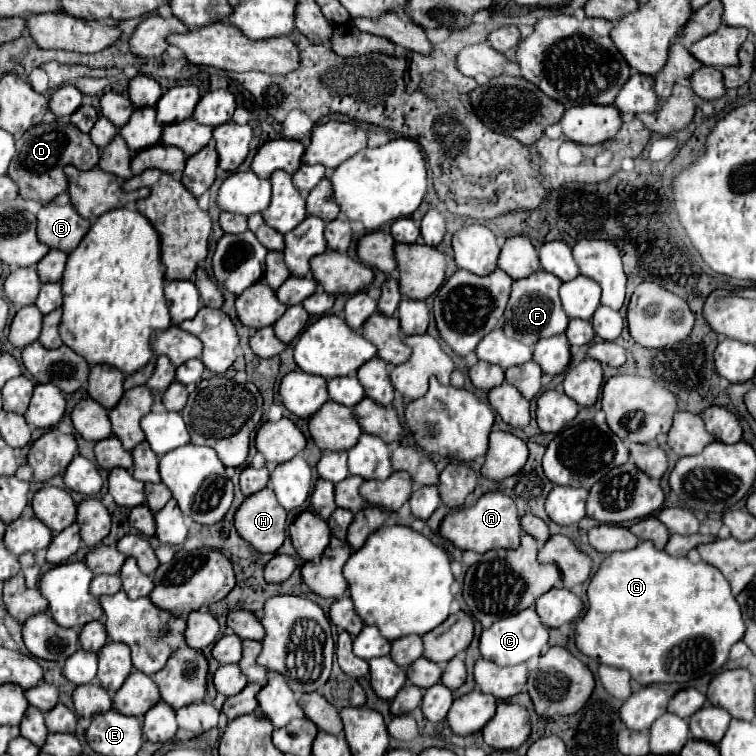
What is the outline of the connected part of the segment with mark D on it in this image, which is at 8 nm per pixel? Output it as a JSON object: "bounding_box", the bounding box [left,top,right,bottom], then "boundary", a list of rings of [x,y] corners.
{"bounding_box":[8,121,98,203],"boundary":[[[52,121],[32,127],[16,139],[16,157],[8,167],[8,177],[18,185],[18,195],[22,199],[32,199],[38,203],[50,203],[56,195],[68,189],[68,179],[64,175],[66,165],[74,165],[80,171],[92,169],[98,163],[98,147],[90,137],[78,131],[70,121]]]}

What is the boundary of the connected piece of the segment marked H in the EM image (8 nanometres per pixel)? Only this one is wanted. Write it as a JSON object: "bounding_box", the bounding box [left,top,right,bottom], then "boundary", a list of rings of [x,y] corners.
{"bounding_box":[234,487,286,553],"boundary":[[[270,487],[246,497],[234,513],[238,535],[260,553],[276,553],[286,535],[286,511]]]}

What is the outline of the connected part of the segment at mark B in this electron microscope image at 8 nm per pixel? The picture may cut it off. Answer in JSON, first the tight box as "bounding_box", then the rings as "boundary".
{"bounding_box":[38,205,90,251],"boundary":[[[44,205],[38,213],[38,239],[50,249],[74,251],[88,233],[90,221],[80,217],[72,205]]]}

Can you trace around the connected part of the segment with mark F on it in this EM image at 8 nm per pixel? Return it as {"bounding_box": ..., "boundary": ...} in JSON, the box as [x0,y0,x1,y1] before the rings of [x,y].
{"bounding_box":[504,271,570,347],"boundary":[[[534,271],[534,275],[514,281],[514,287],[510,291],[510,299],[504,311],[506,335],[532,347],[542,337],[554,337],[554,335],[564,333],[570,319],[560,305],[560,297],[558,297],[560,285],[562,281],[556,275],[550,275],[548,271]]]}

